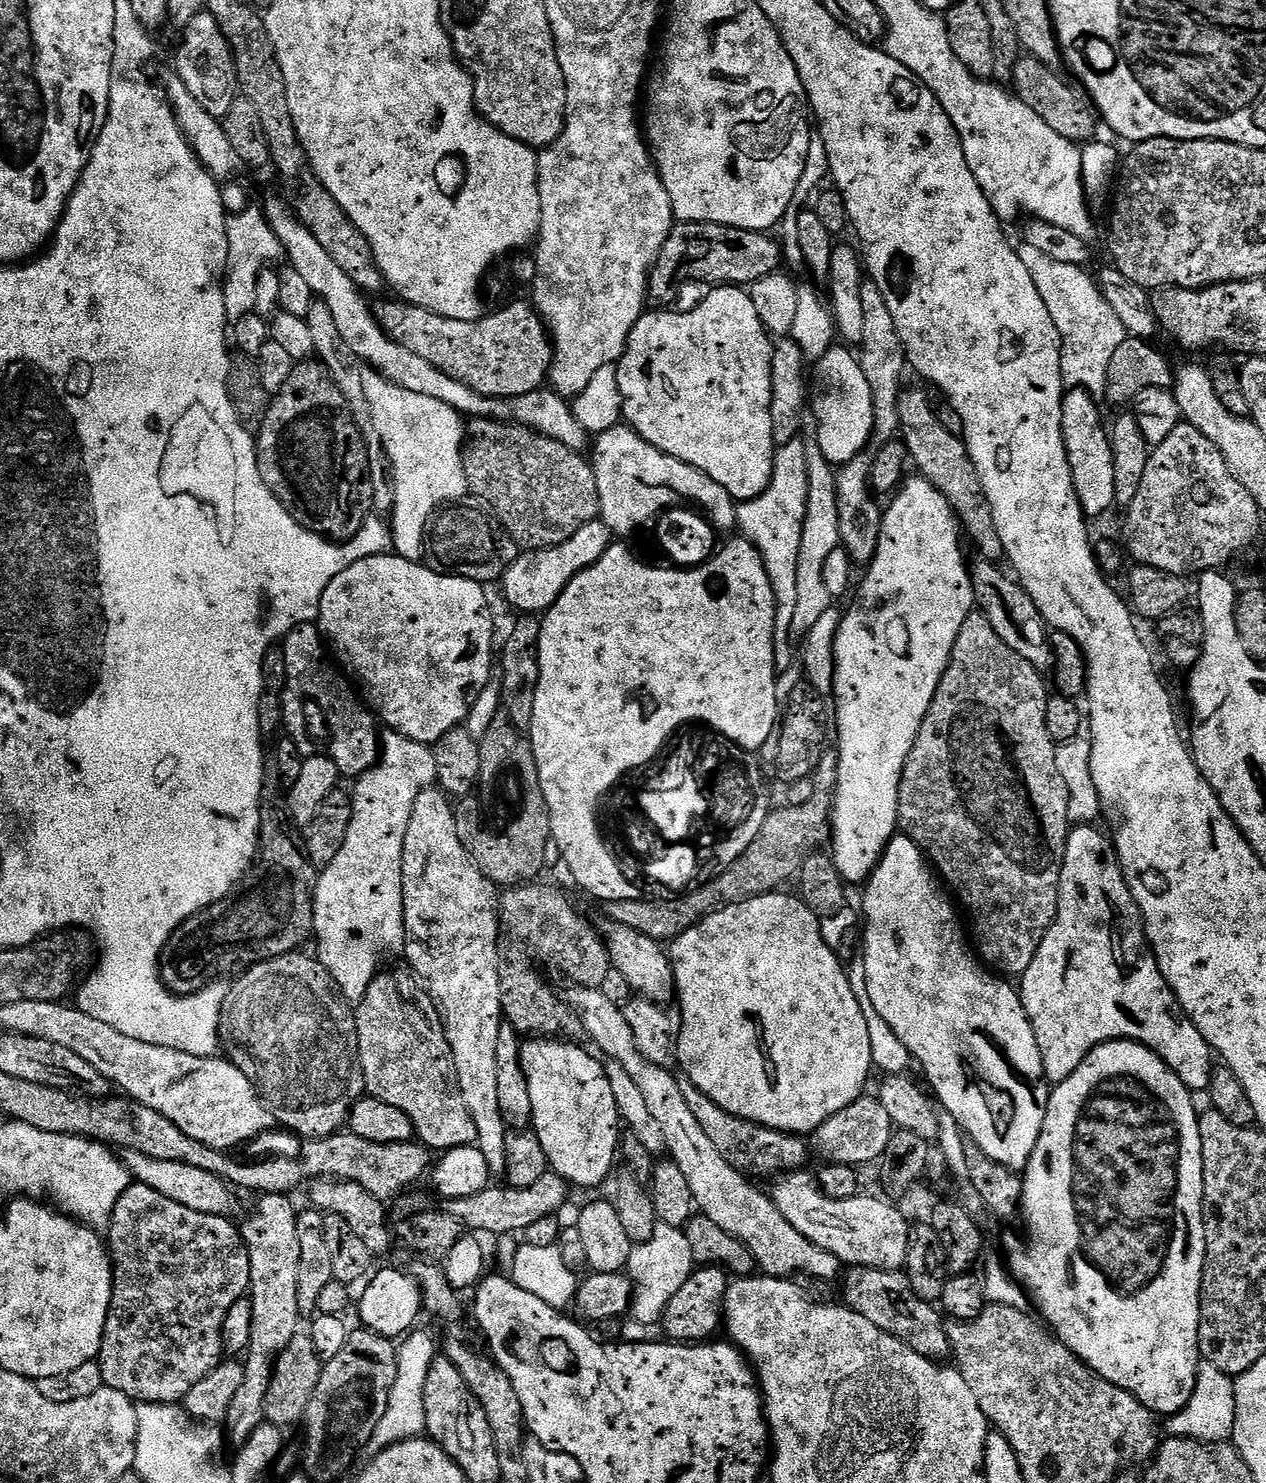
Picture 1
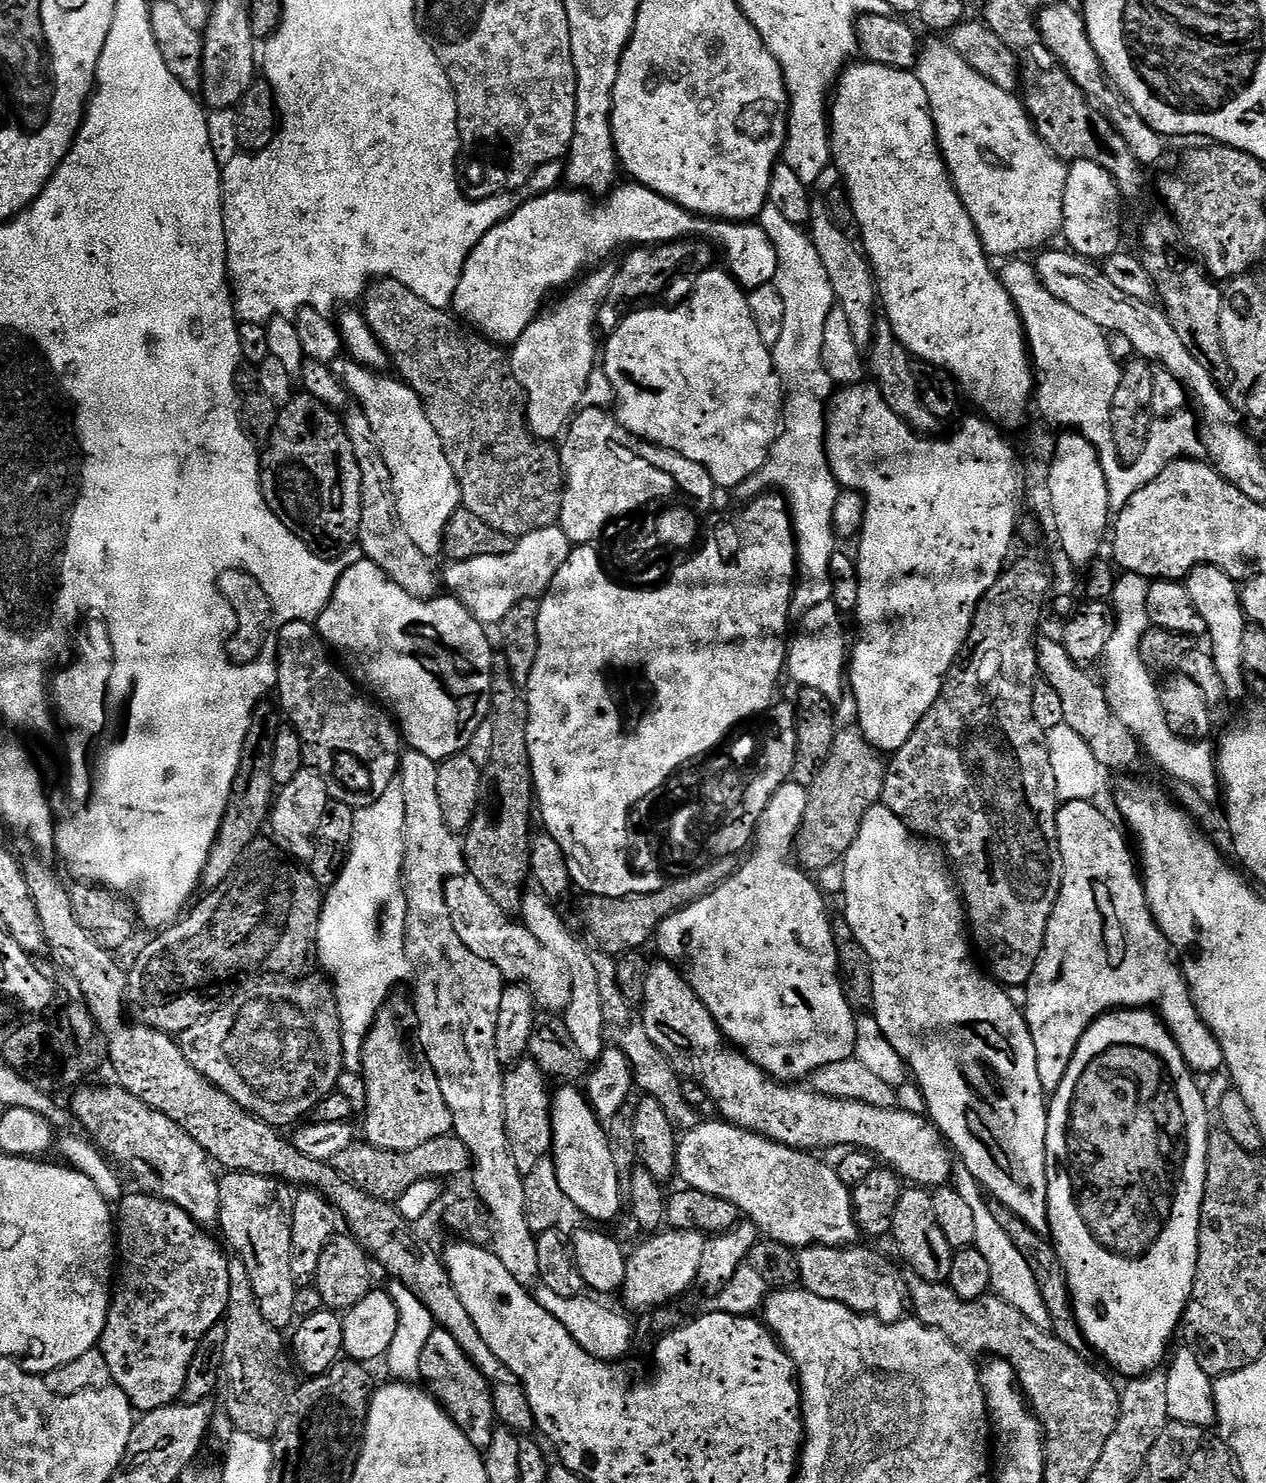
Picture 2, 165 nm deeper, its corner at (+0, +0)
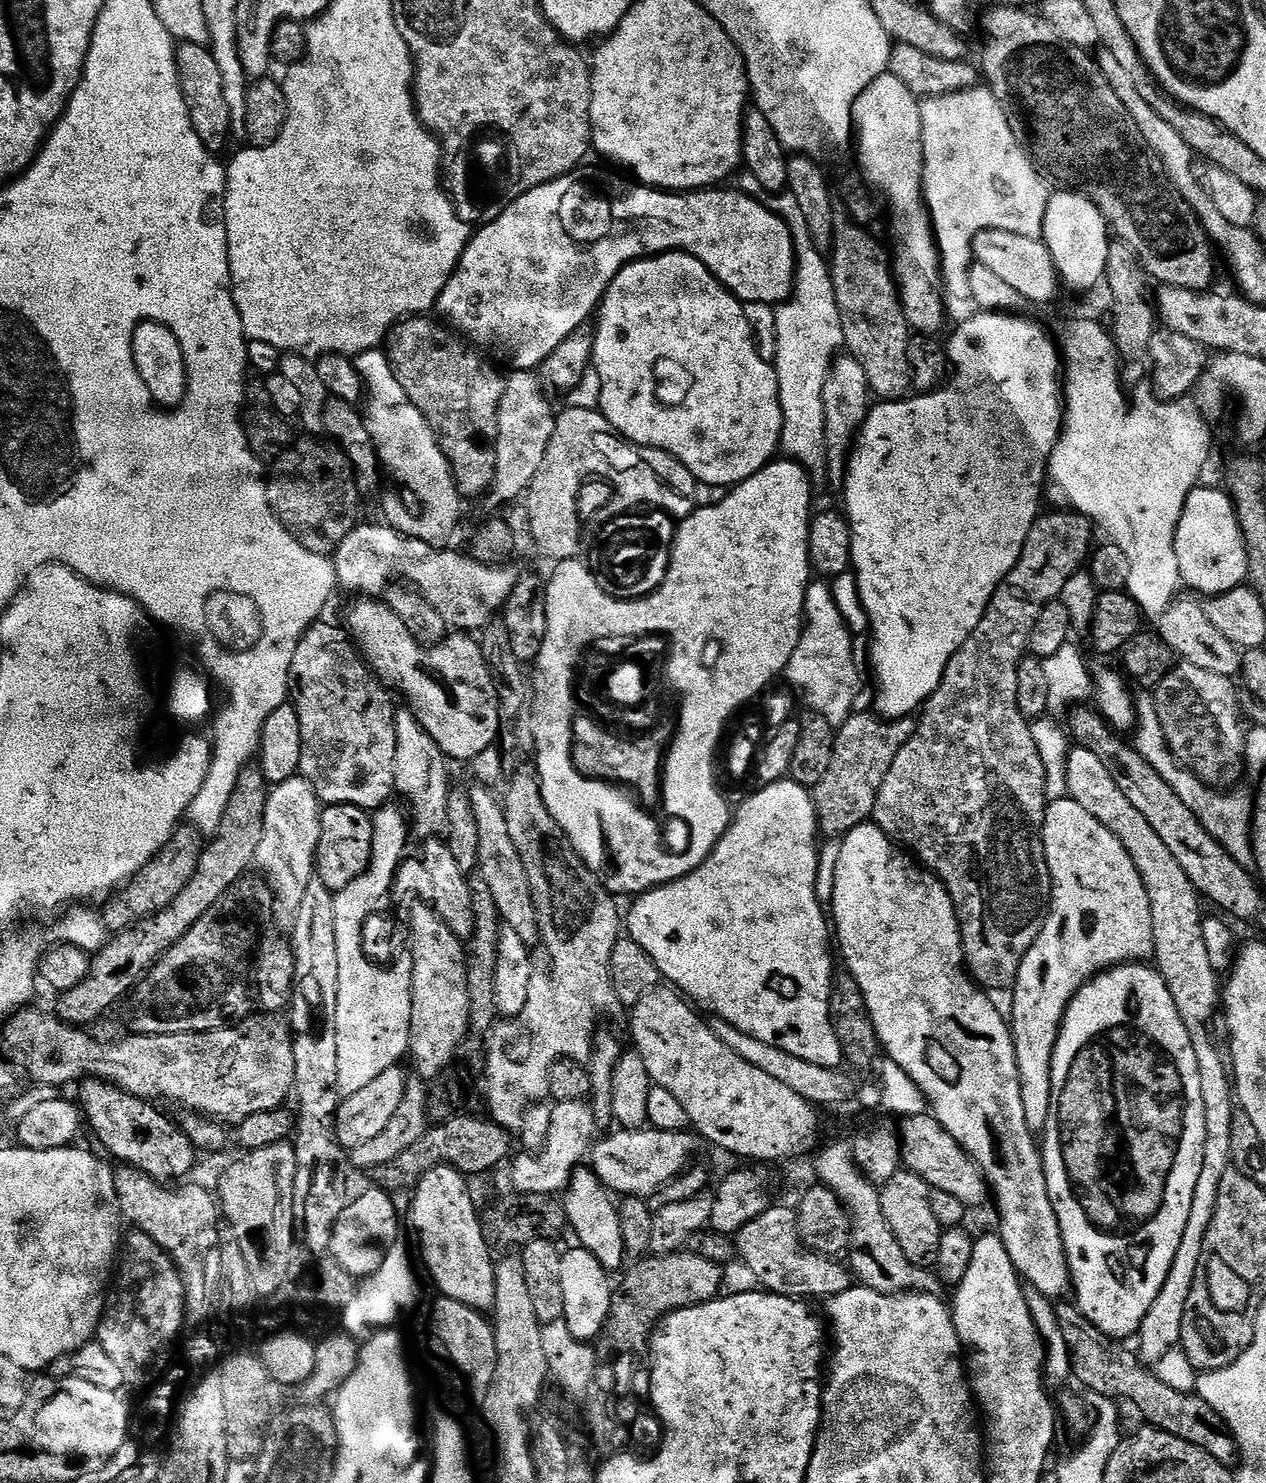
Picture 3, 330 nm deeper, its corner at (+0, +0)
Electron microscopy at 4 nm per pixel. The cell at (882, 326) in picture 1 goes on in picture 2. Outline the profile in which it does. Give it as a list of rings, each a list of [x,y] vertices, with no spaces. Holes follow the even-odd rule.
[[[816,198],[812,202],[812,223],[810,235],[814,242],[814,250],[822,258],[822,266],[826,266],[826,274],[830,274],[830,286],[836,295],[836,304],[846,310],[846,319],[850,322],[850,331],[854,334],[854,342],[858,342],[861,350],[871,349],[872,337],[876,335],[878,323],[878,289],[876,275],[864,255],[861,245],[847,236],[845,229],[832,217],[832,209],[823,199]]]

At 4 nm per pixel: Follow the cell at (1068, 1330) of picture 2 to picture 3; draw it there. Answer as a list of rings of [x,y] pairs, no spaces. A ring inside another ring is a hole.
[[[1057,1303],[1056,1314],[1058,1326],[1066,1338],[1072,1355],[1072,1376],[1080,1379],[1097,1397],[1104,1397],[1115,1402],[1125,1400],[1133,1404],[1144,1415],[1145,1425],[1162,1430],[1166,1434],[1174,1434],[1174,1438],[1182,1438],[1182,1442],[1190,1442],[1202,1450],[1209,1452],[1218,1462],[1229,1466],[1238,1460],[1236,1439],[1228,1429],[1228,1423],[1196,1392],[1174,1390],[1174,1386],[1166,1386],[1162,1378],[1135,1351],[1127,1348],[1127,1343],[1117,1337],[1107,1336],[1090,1318],[1081,1314],[1075,1303]]]

